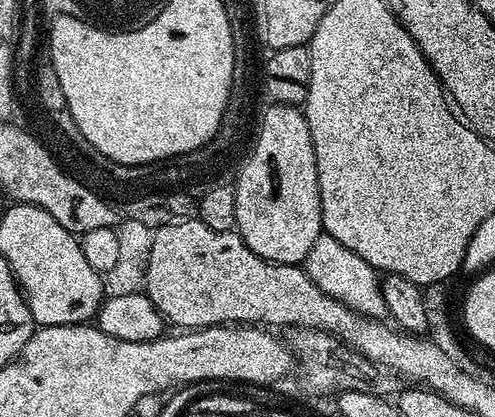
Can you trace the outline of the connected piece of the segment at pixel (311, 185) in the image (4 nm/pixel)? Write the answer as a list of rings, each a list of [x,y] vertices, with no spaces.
[[[276,108],[269,112],[264,132],[256,137],[261,140],[252,145],[257,152],[252,159],[244,157],[249,168],[235,180],[235,231],[259,258],[272,264],[304,265],[311,246],[323,234],[319,174],[305,114]]]

